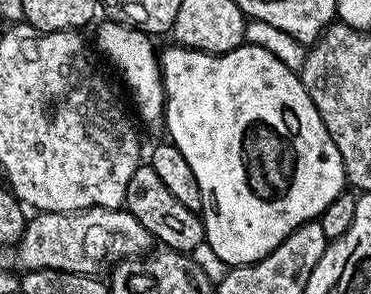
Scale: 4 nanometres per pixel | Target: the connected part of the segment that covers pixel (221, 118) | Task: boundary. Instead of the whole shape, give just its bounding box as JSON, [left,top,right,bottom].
[159,42,346,266]

